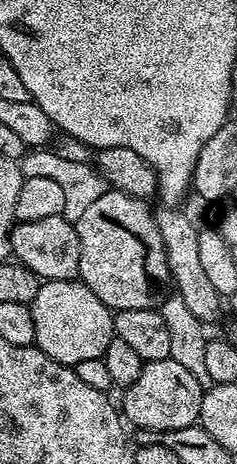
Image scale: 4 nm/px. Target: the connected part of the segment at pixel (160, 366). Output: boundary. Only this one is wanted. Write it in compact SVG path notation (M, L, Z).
M170 356L147 362L143 372L139 372L139 380L124 387L125 399L119 402L119 406L124 421L130 427L133 425L137 430L174 430L192 426L200 419L202 379L197 379L183 363L176 362L175 359L176 357Z

